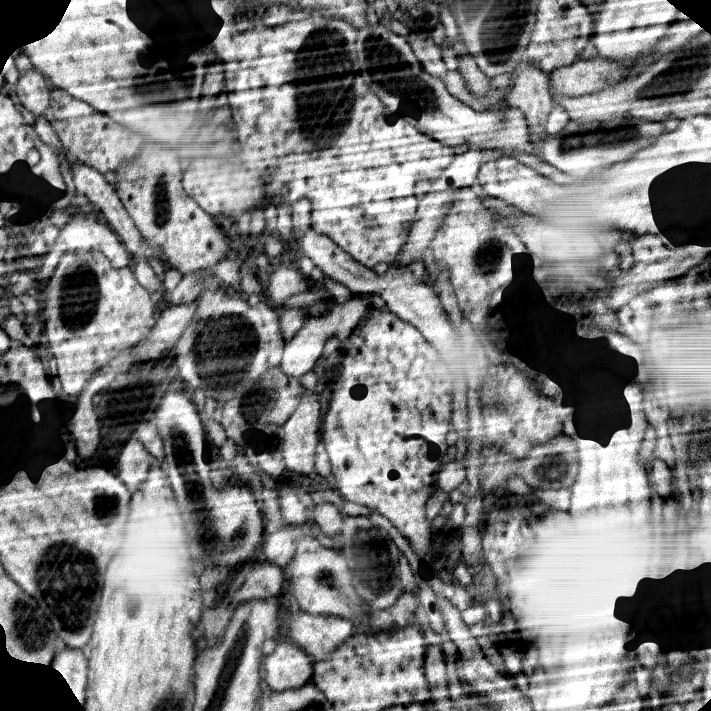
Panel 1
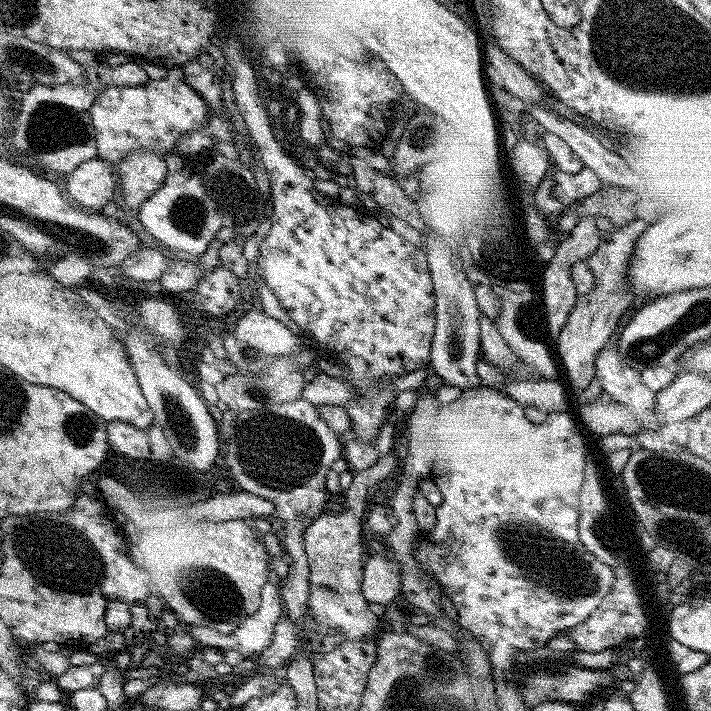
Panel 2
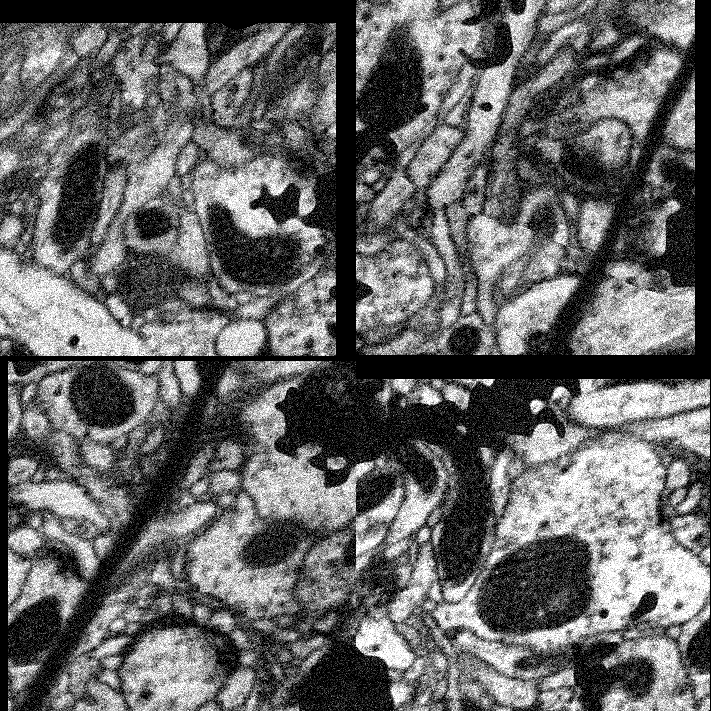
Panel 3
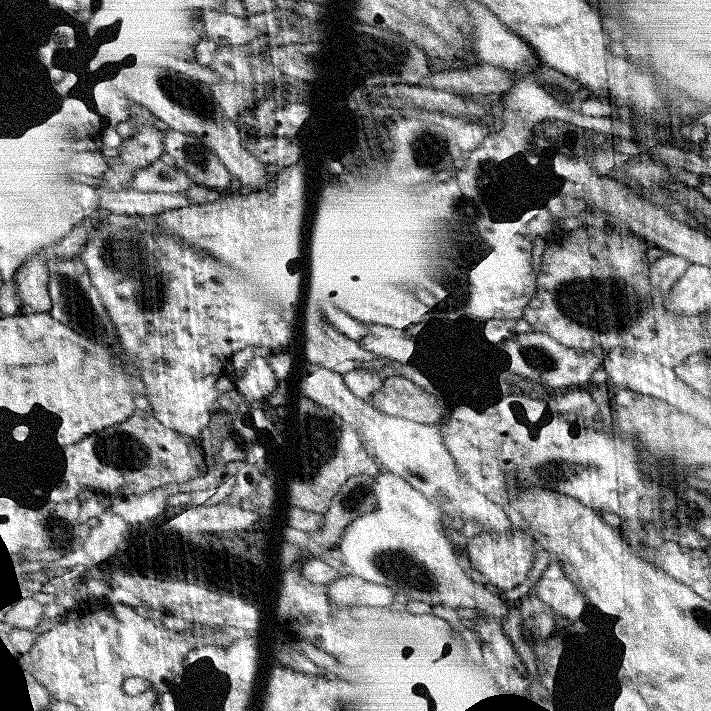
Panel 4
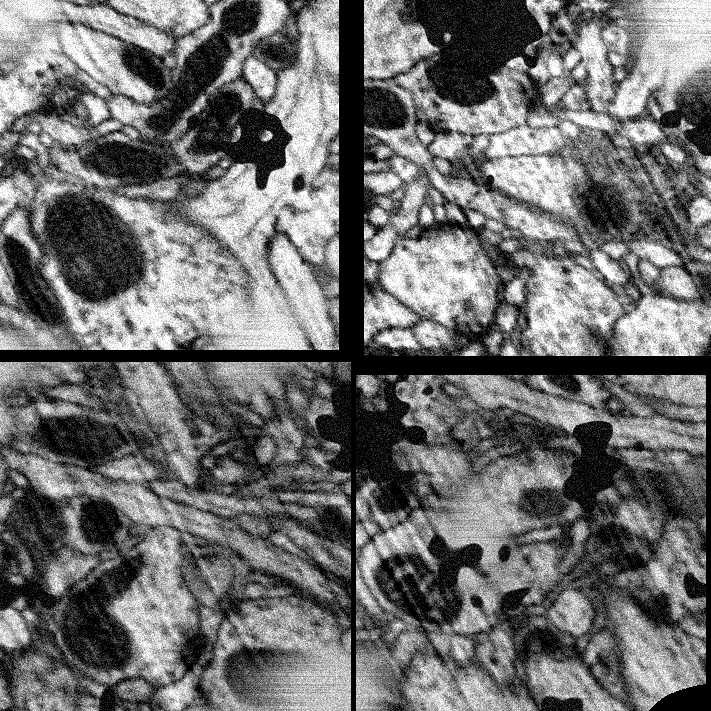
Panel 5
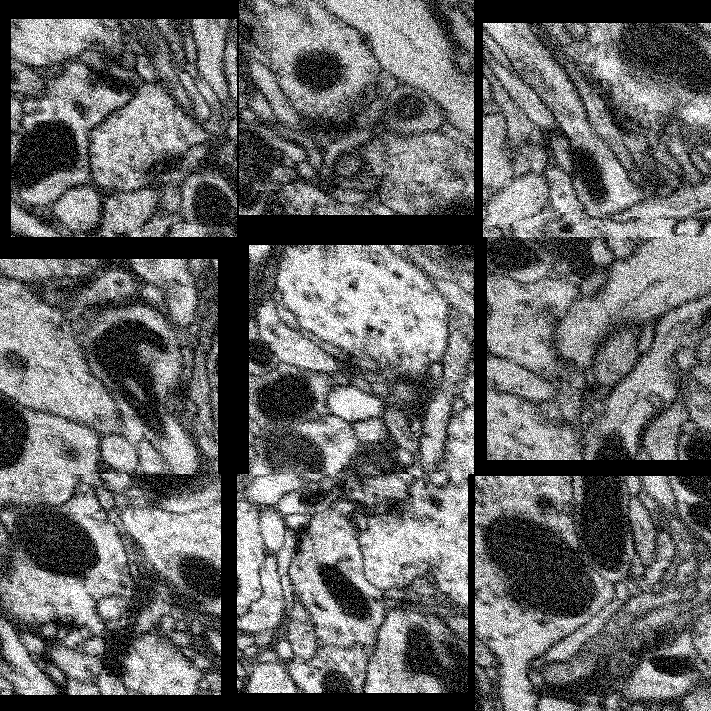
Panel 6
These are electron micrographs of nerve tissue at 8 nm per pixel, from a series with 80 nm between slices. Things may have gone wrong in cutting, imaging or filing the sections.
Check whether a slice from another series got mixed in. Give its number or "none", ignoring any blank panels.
none

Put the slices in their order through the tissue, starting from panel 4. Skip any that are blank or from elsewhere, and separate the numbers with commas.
4, 5, 3, 6, 1, 2

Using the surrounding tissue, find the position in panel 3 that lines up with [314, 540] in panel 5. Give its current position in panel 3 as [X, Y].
[264, 37]

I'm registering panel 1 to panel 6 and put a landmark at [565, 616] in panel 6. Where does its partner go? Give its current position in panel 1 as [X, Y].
[304, 35]

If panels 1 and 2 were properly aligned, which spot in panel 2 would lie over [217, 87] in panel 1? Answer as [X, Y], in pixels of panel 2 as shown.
[461, 638]

